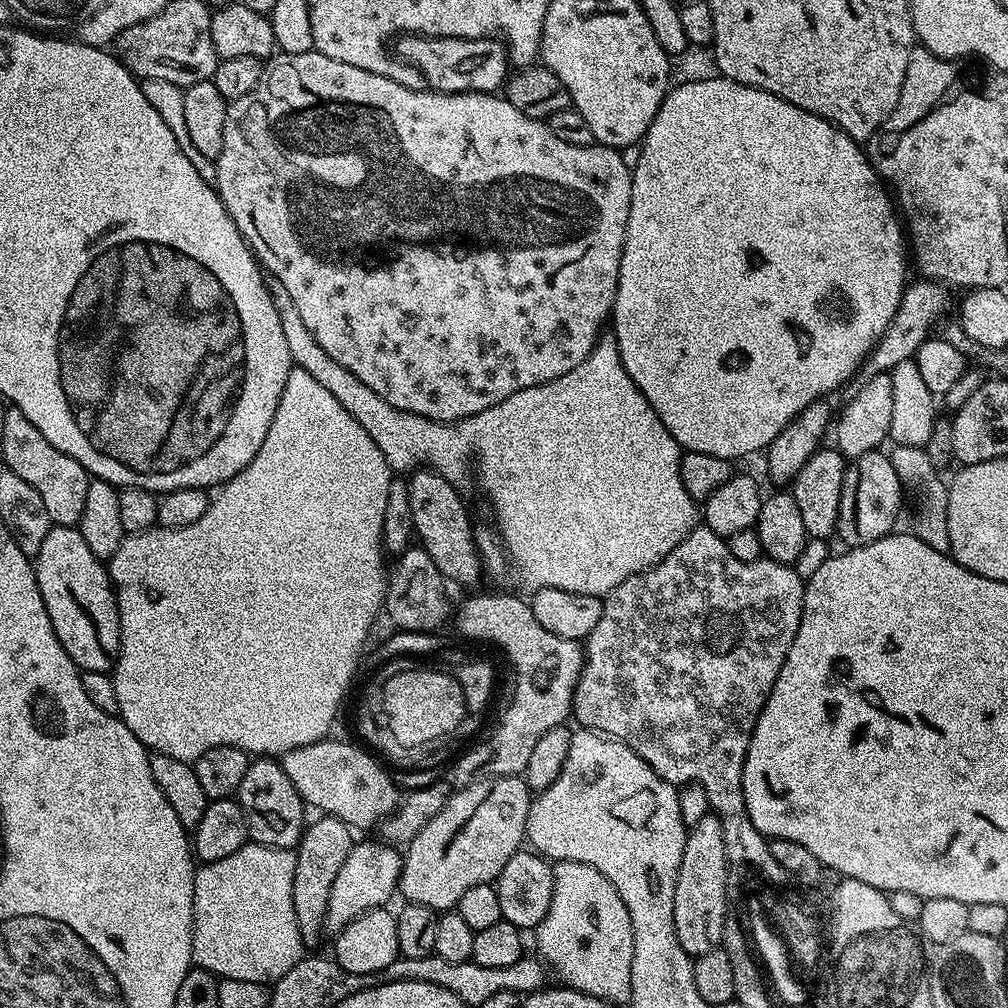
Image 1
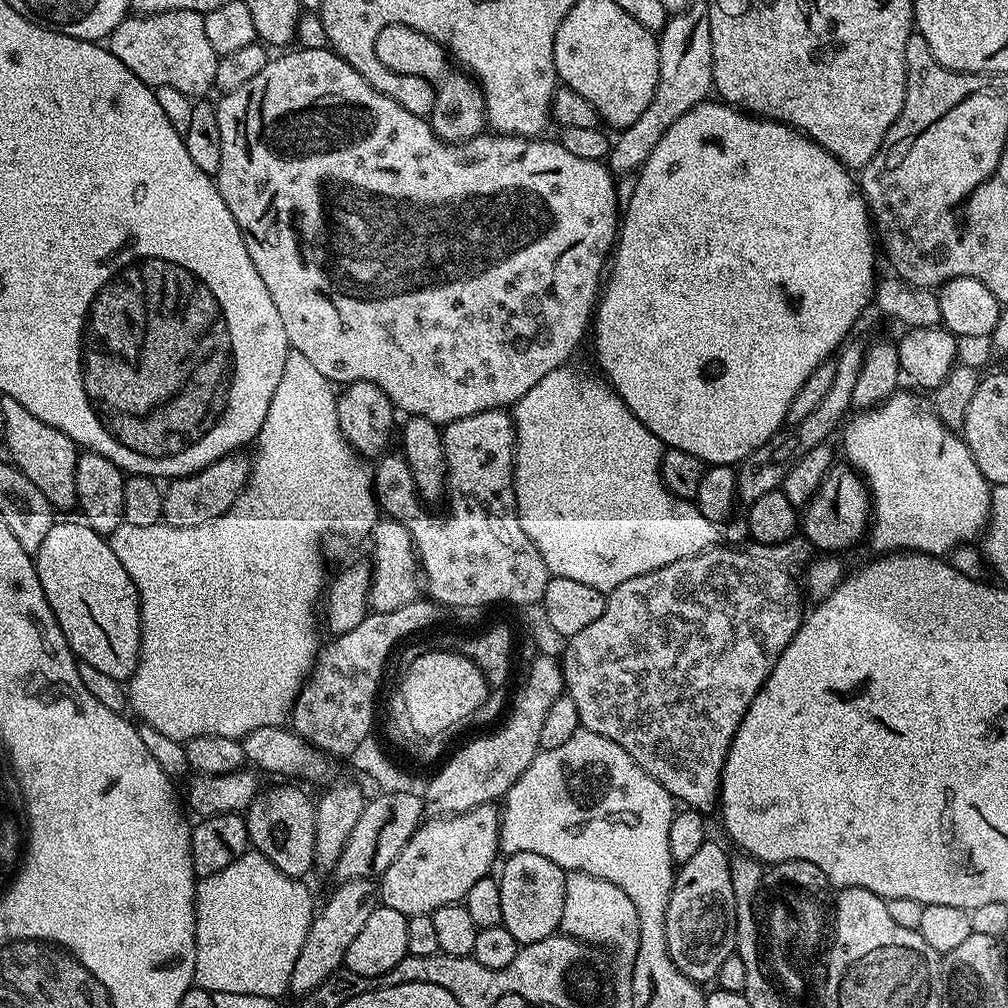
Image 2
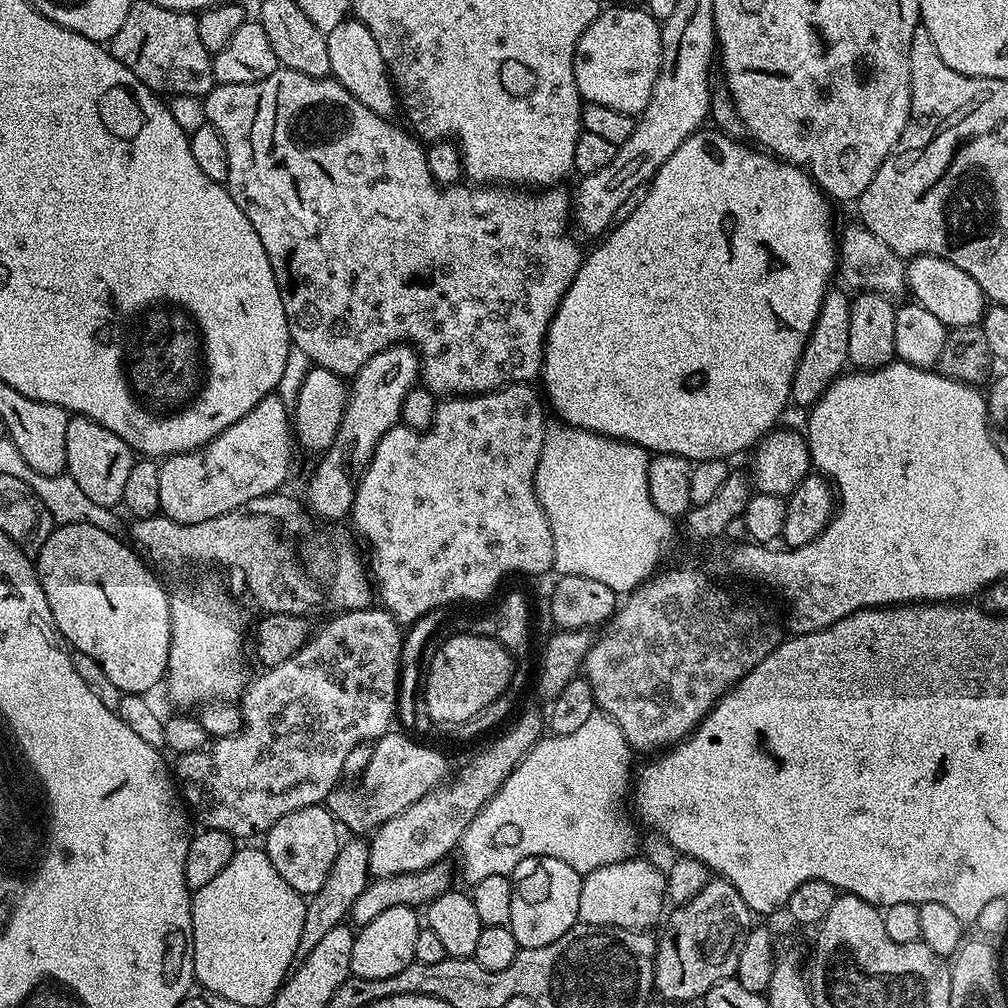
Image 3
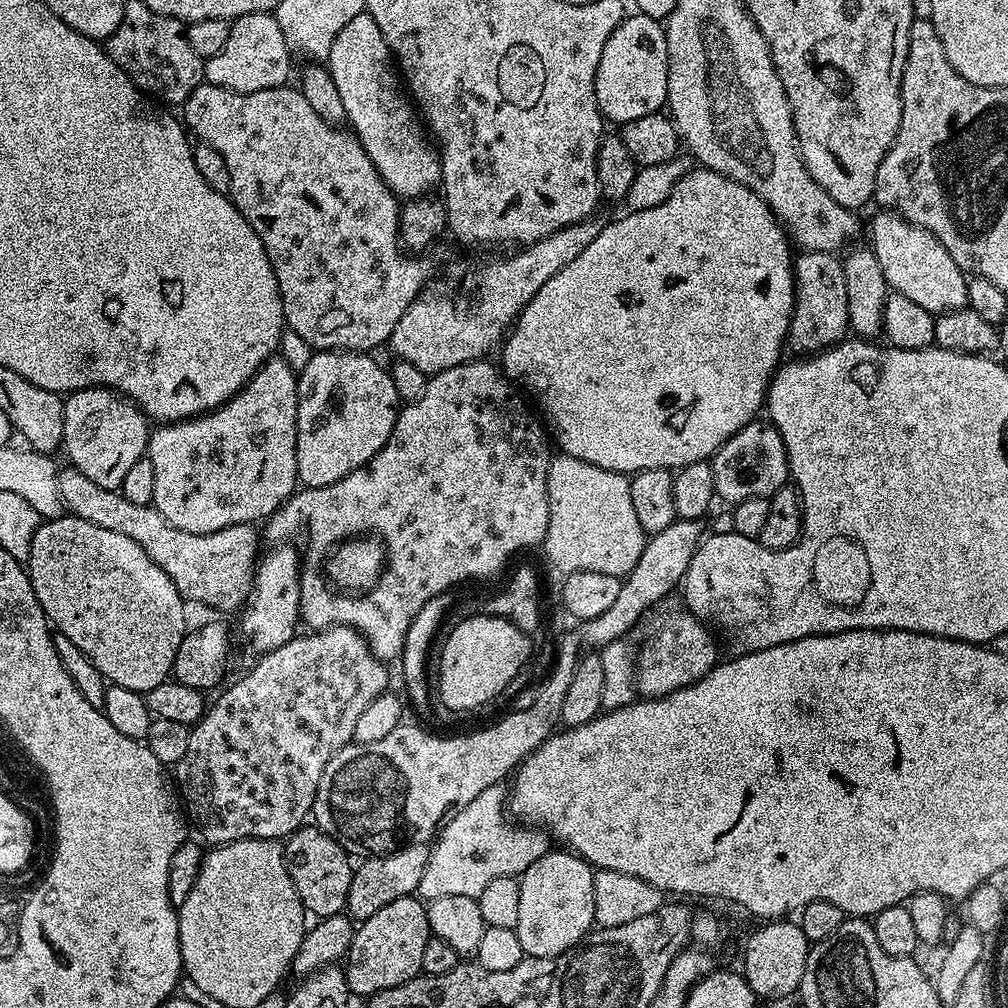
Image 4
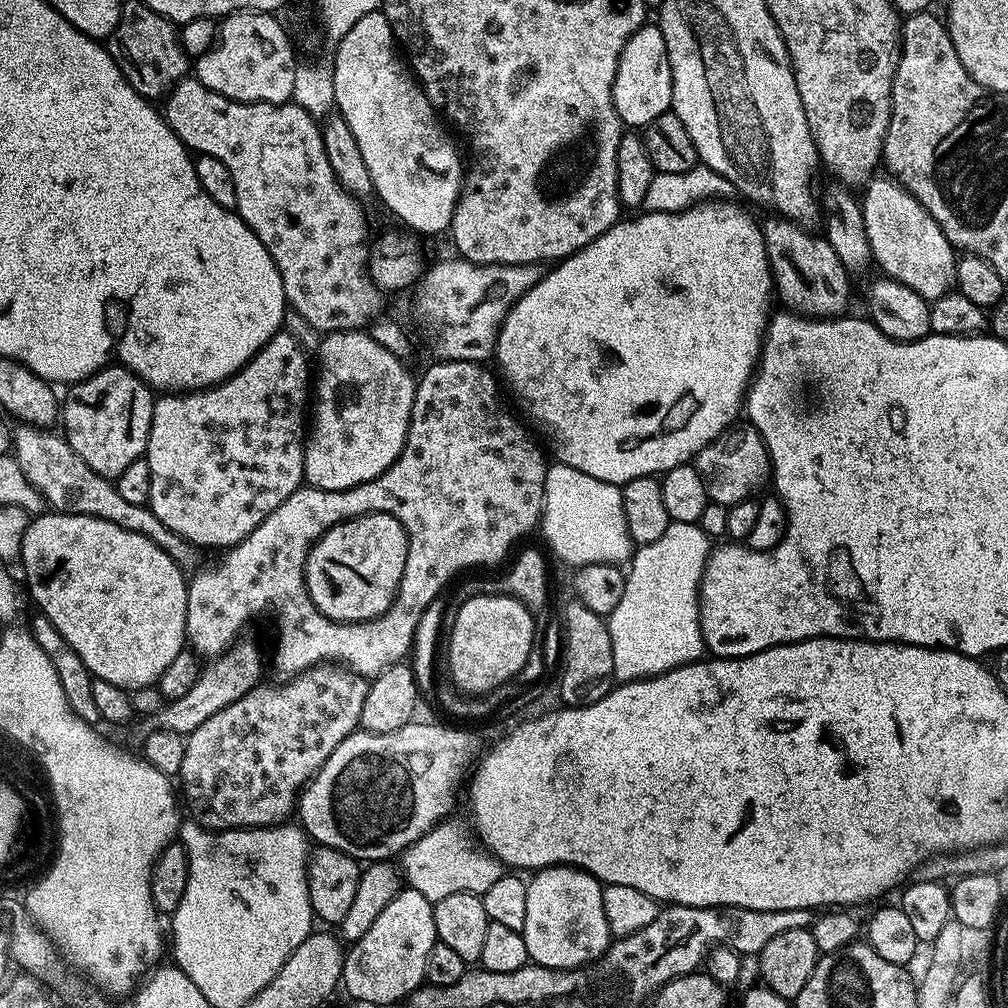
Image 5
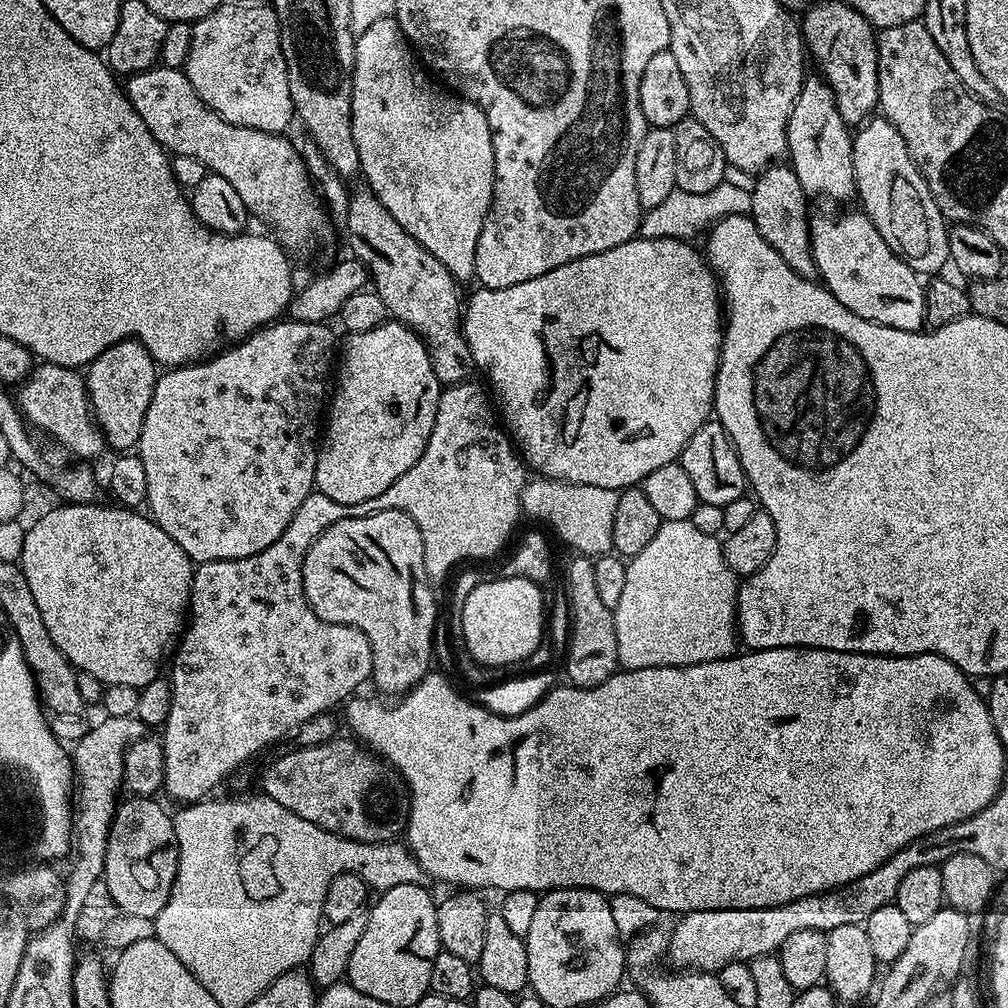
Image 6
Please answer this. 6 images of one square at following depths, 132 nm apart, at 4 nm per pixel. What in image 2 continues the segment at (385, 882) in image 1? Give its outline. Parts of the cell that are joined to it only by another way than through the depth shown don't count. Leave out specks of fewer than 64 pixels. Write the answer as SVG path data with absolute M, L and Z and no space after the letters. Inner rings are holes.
M371 879L364 880L346 880L335 885L337 888L332 897L324 904L324 909L317 911L312 918L312 925L306 934L306 942L302 942L302 951L299 952L298 958L294 962L294 974L290 974L289 989L296 994L303 994L314 991L318 985L330 976L335 976L341 971L346 950L350 947L350 942L354 942L356 935L362 930L366 918L378 906L378 888Z

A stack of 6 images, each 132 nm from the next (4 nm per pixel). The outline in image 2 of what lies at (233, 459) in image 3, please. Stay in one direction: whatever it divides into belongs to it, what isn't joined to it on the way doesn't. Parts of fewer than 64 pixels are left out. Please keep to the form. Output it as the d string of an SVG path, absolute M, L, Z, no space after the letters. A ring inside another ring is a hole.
M233 454L198 470L189 476L181 476L164 488L163 523L181 528L182 526L202 526L210 518L218 518L230 510L233 502L240 497L248 485L250 460L244 454Z

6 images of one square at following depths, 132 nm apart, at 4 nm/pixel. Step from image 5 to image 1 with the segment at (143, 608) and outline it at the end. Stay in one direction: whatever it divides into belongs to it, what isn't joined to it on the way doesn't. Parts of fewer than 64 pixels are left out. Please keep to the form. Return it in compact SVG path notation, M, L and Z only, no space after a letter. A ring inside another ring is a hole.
M53 526L42 541L42 550L38 550L34 557L34 567L46 614L50 614L50 626L54 626L58 642L62 642L62 650L66 650L76 667L83 671L111 673L120 653L120 619L116 594L105 561L99 560L94 550L86 546L86 538L82 538L79 527Z

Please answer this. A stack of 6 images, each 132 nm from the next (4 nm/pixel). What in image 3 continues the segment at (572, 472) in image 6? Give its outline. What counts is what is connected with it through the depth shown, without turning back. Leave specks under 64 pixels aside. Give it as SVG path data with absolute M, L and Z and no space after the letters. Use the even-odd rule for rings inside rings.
M701 130L690 134L690 138L662 162L638 208L625 221L617 223L589 256L587 253L583 257L574 282L550 322L544 343L542 392L551 411L553 408L563 423L611 436L614 440L627 440L629 444L645 448L649 454L678 454L693 462L728 460L739 452L747 453L773 431L775 420L783 414L784 407L789 407L794 370L814 330L824 295L833 283L838 268L838 240L834 232L832 236L830 200L821 192L820 185L803 168L752 148L739 144L724 132Z

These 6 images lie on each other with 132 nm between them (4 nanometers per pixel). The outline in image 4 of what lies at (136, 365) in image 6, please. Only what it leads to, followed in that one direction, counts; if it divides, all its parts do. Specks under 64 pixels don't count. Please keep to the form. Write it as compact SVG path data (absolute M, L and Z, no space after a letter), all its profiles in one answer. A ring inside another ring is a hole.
M99 386L67 393L64 400L63 451L68 451L68 456L72 459L71 467L77 472L86 474L86 478L90 478L90 482L102 486L102 490L119 490L122 486L122 478L126 478L130 466L134 466L134 462L145 459L149 435L150 421L148 417L127 396L113 389Z

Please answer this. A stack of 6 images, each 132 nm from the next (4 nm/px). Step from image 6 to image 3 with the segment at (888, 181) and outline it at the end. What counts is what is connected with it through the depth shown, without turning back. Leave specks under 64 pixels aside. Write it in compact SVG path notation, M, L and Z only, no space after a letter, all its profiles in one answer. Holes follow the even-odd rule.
M913 256L907 261L909 293L913 292L915 303L922 305L938 322L951 330L962 326L977 326L983 321L986 297L983 290L966 274L966 270L958 270L958 266L934 256Z

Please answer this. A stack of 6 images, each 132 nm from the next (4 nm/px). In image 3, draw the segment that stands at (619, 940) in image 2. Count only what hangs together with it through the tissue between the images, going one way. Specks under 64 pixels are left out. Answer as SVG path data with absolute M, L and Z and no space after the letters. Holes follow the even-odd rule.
M640 859L612 862L583 873L582 894L578 898L579 923L648 930L656 919L661 919L660 911L666 905L665 873L659 872L650 861Z

